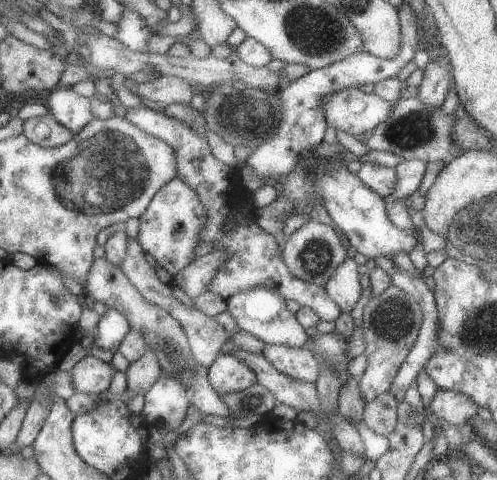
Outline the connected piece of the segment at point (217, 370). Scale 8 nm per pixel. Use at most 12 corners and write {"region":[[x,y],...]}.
{"region":[[221,355],[211,366],[211,382],[221,396],[260,382],[239,356]]}

